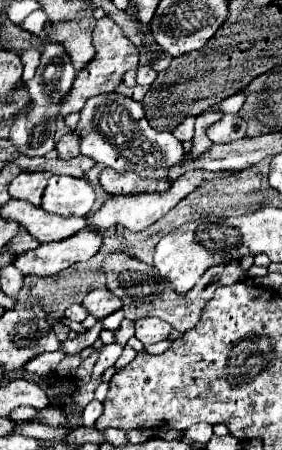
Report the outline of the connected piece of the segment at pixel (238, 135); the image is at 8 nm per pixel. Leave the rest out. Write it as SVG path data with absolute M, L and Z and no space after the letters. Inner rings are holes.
M225 114L207 128L207 136L215 144L229 144L247 136L247 122L239 114Z

